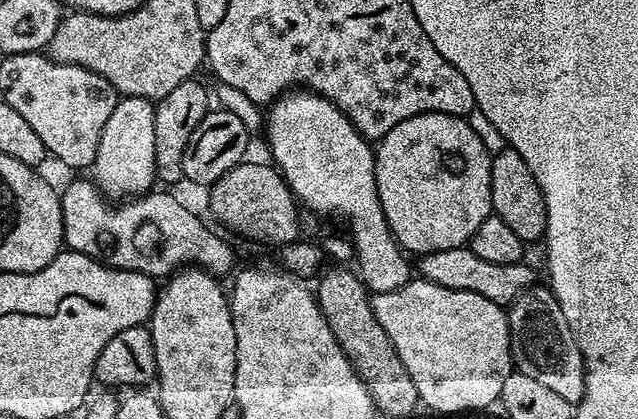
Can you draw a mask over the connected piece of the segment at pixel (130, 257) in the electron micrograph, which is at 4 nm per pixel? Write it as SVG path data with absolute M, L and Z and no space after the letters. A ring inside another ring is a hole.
M90 179L73 181L61 192L64 245L72 252L85 254L111 268L133 270L152 278L167 278L188 266L201 268L216 278L223 278L227 271L230 273L236 267L234 250L217 233L207 228L204 217L194 216L176 201L170 191L163 191L165 192L152 190L140 194L126 202L116 203L119 205L114 208L113 205L106 204L111 202L104 199Z

